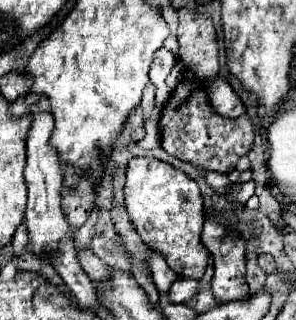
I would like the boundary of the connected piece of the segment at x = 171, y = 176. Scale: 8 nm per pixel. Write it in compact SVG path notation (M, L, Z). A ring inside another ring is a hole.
M132 157L126 177L126 209L142 241L164 255L168 267L178 277L200 279L208 267L210 253L200 241L204 223L204 201L198 183L184 171L154 157Z

